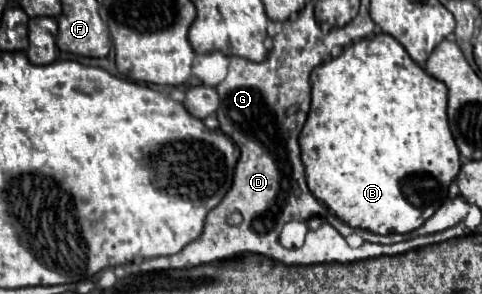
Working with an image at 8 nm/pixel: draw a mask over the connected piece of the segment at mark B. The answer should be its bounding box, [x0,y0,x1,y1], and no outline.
[299,33,461,235]

